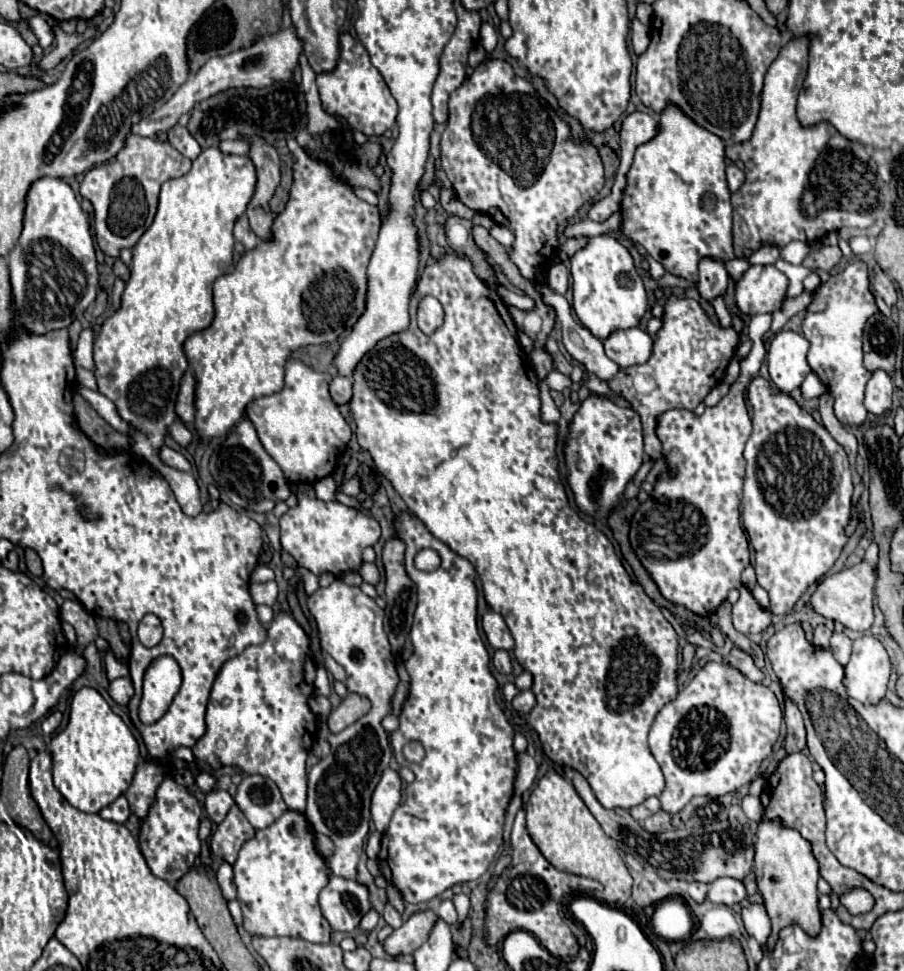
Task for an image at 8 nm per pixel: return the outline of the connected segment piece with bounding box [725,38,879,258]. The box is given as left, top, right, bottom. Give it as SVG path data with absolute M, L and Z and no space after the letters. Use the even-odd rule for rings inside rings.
M799 38L799 40L791 40L777 56L777 60L769 66L767 70L767 76L765 76L765 86L763 86L763 92L761 92L761 112L759 112L759 120L757 120L757 126L753 130L753 136L751 140L743 142L743 144L727 144L725 148L725 154L735 162L735 160L741 160L745 164L745 184L735 192L731 194L731 204L733 204L733 250L735 250L735 258L749 258L751 254L755 254L761 246L777 246L777 248L783 248L787 242L791 240L799 240L799 242L819 242L827 232L835 232L843 226L855 226L855 228L869 228L875 218L873 218L873 212L875 208L879 206L877 202L877 196L879 196L879 186L877 186L877 164L875 160L865 152L865 148L859 144L859 142L851 142L847 138L843 138L831 124L823 122L823 124L817 124L817 126L811 126L811 128L803 128L799 122L797 122L797 116L795 116L795 104L797 104L797 94L801 90L801 84L805 80L805 74L807 74L807 48L809 48L809 42L807 38Z

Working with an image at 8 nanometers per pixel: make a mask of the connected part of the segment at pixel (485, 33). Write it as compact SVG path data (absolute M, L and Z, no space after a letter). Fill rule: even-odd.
M483 24L481 26L481 44L483 44L483 48L487 50L487 52L493 52L493 48L497 46L497 32L495 32L495 28L491 26L491 24Z

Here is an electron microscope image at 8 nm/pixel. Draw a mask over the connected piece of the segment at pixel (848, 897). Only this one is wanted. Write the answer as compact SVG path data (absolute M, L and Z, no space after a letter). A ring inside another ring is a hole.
M855 888L849 894L843 894L839 900L847 908L847 912L853 914L853 916L869 912L873 908L873 904L875 904L873 896L867 890L861 890L861 888Z

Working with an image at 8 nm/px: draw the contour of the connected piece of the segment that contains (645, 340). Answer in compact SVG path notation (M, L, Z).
M629 328L621 332L613 332L607 340L603 340L605 354L617 362L621 368L629 368L635 364L643 364L651 358L653 338L641 328Z

